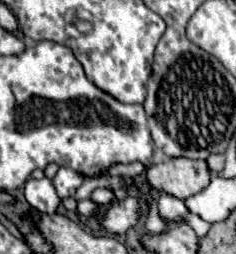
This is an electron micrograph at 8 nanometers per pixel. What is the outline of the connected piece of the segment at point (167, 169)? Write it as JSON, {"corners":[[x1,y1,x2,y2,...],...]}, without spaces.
{"corners":[[171,158,147,170,151,188,167,192,181,200,187,200,189,196,201,192,211,182,211,176,213,172,205,160,189,158]]}

